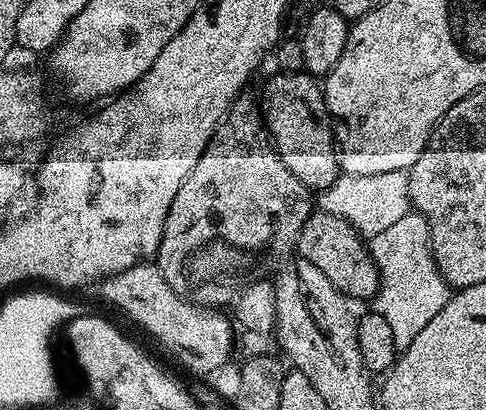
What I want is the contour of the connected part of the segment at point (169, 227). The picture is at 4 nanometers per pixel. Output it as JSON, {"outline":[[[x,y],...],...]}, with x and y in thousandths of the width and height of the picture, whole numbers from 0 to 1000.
{"outline":[[[492,234],[484,239],[463,288],[440,315],[440,329],[420,371],[420,380],[412,380],[403,410],[395,410],[387,439],[379,439],[379,449],[370,449],[370,468],[362,468],[362,488],[354,488],[354,507],[346,507],[346,537],[337,537],[337,566],[325,598],[321,646],[327,654],[327,663],[335,668],[337,683],[374,727],[403,739],[405,746],[465,751],[457,746],[469,744],[467,749],[471,749],[475,741],[488,739],[490,729],[498,722],[498,712],[516,698],[521,688],[549,685],[611,612],[619,559],[626,556],[626,546],[642,515],[642,466],[638,456],[617,439],[609,439],[609,429],[601,429],[601,420],[593,420],[580,383],[564,363],[564,351],[553,317],[547,315],[543,278],[535,266],[533,251],[529,246],[523,251],[519,241],[506,237]]]}

